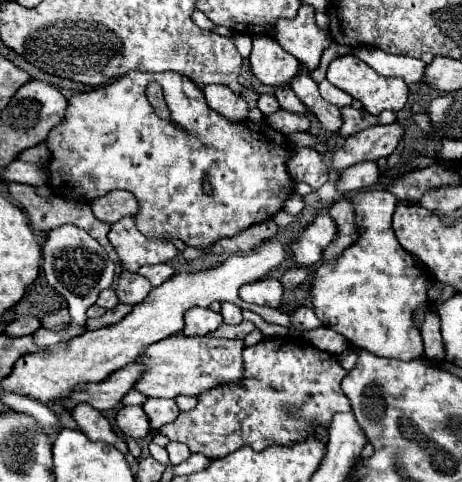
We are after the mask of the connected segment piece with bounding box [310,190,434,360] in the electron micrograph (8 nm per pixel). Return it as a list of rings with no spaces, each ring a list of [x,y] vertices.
[[[364,190],[354,192],[350,200],[356,206],[360,238],[346,248],[338,260],[318,266],[310,284],[312,308],[326,328],[336,330],[358,348],[398,360],[420,358],[424,354],[422,336],[412,326],[412,314],[420,304],[428,302],[426,290],[434,278],[416,266],[394,236],[392,214],[398,206],[398,198],[392,192]]]

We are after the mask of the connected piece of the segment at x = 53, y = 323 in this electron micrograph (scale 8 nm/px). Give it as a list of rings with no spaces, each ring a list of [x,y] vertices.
[[[58,310],[42,318],[42,328],[48,328],[48,330],[60,330],[66,324],[68,324],[68,310]]]

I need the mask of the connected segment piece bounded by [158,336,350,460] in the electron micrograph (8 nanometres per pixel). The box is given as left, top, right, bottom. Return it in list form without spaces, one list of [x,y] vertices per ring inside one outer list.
[[[264,338],[256,346],[244,348],[244,380],[232,386],[218,386],[210,390],[210,394],[198,396],[198,404],[194,410],[180,412],[180,416],[162,426],[158,432],[168,436],[170,440],[182,442],[190,448],[190,452],[206,454],[208,458],[216,460],[222,458],[240,446],[252,446],[254,450],[264,450],[270,444],[292,444],[304,440],[308,434],[314,434],[314,426],[328,426],[336,412],[348,412],[350,402],[344,396],[340,382],[348,374],[340,364],[338,358],[316,350],[316,346],[308,346],[302,338]]]

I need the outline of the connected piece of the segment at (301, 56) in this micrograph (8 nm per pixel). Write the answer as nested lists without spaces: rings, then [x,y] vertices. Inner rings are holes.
[[[302,4],[296,18],[276,22],[274,38],[308,72],[318,68],[320,56],[330,44],[328,34],[316,26],[314,8],[310,4]]]

